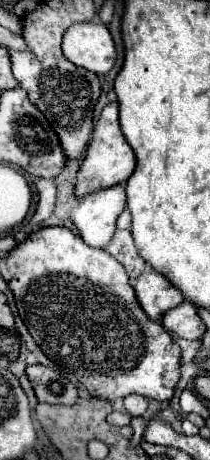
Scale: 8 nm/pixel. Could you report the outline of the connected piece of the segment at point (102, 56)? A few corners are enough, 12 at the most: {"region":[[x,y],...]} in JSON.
{"region":[[103,23],[65,31],[65,57],[97,75],[111,71],[115,45]]}

